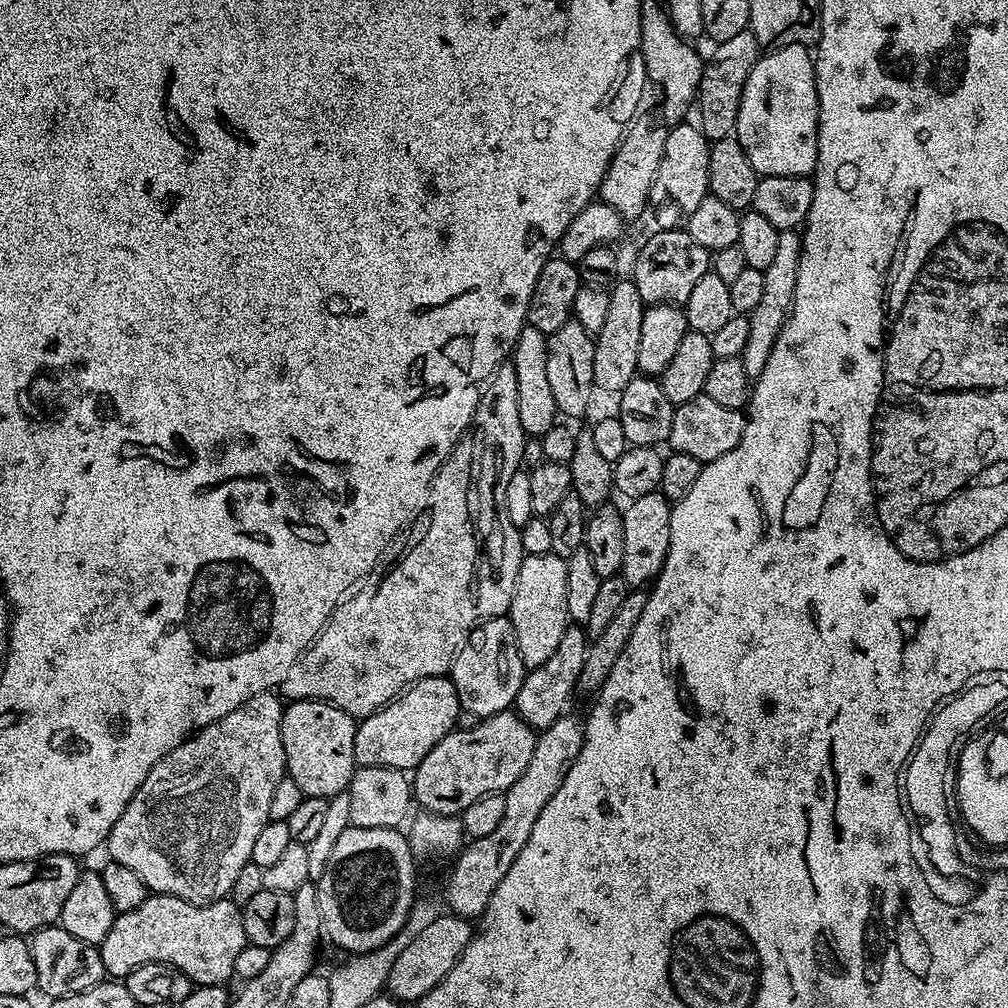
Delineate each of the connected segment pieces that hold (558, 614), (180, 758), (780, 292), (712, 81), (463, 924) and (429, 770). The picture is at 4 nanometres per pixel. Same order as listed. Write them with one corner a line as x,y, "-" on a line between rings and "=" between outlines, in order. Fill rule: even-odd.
554,553
525,555
518,570
518,578
512,595
510,619
522,654
525,669
537,668
554,654
562,634
570,626
568,607
566,606
566,574
568,561
=
271,691
250,698
238,710
200,729
177,748
142,782
130,806
108,835
106,849
115,863
129,867
148,887
149,893
177,896
191,904
212,904
231,893
242,866
250,863
254,842
268,824
270,798
286,775
282,750
282,714
285,705
=
781,230
778,234
778,251
774,253
774,259
770,266
766,266
764,273
764,287
762,298
754,306
754,310
747,313
748,337
743,352
740,353
742,366
746,366
746,374
749,378
760,376
762,366
766,364
766,358
770,356
770,350
776,341
776,335
780,332
781,325
788,315
794,298
794,286
798,282
798,262
800,261
800,242
802,236
796,230
=
751,30
742,34
734,34
734,38
726,38
715,45
712,57
707,57
700,74
700,90
698,93
698,108
700,104
700,120
698,127
709,142
721,140
733,135
738,122
738,106
742,98
742,90
746,86
746,78
756,64
762,49
754,38
=
453,914
445,915
437,915
427,921
421,927
424,929
409,944
407,941
401,947
400,955
390,966
386,985
387,995
400,1002
403,1000
415,1002
423,998
430,990
434,990
434,986
438,986
438,982
442,982
442,978
446,978
446,974
450,974
454,962
458,962
458,958
464,953
468,943
472,941
474,928
467,919
=
515,710
485,716
470,730
448,733
414,770
414,796
425,809
448,809
492,792
504,794
521,779
536,748
537,733

